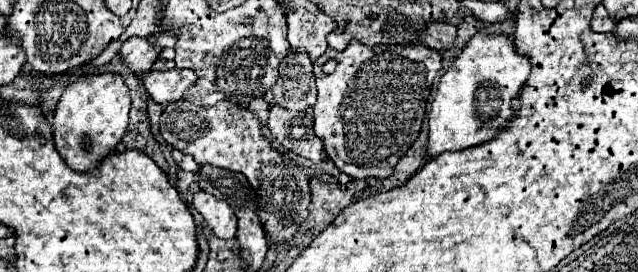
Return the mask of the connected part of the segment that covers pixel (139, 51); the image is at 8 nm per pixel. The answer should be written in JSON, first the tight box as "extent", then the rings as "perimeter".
{"extent":[121,36,163,78],"perimeter":[[[131,36],[129,40],[123,42],[121,56],[127,62],[127,66],[135,72],[135,76],[141,78],[143,74],[149,72],[161,50],[163,50],[161,46],[153,46],[151,42],[147,42],[147,38]]]}

